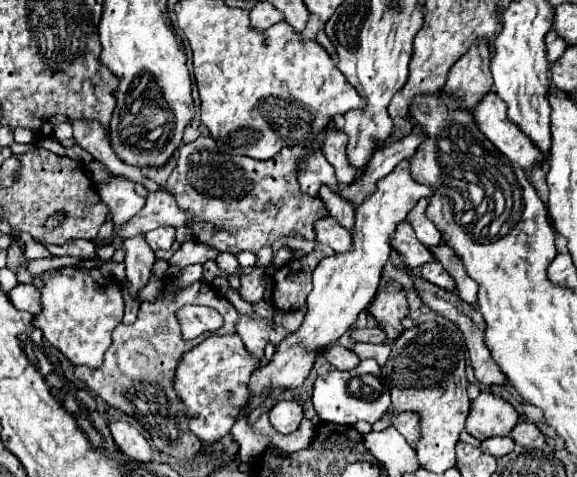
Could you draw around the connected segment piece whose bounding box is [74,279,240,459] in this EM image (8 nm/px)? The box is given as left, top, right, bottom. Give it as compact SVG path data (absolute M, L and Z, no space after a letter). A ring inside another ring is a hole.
M166 279L156 301L154 303L144 301L140 305L138 319L132 325L120 323L114 329L112 345L106 351L104 365L100 369L76 367L74 375L90 391L94 391L104 403L112 405L114 409L124 411L126 415L134 417L140 425L144 425L144 429L152 435L152 443L162 453L180 457L180 459L192 459L200 451L200 441L188 429L184 405L180 403L180 399L174 395L174 389L172 389L172 377L174 377L174 369L176 369L180 357L186 351L190 351L194 345L198 345L198 341L202 341L204 335L200 335L198 339L192 339L192 341L182 339L182 329L180 329L176 311L182 309L184 305L214 307L224 317L224 325L216 333L218 335L228 335L228 333L234 335L236 333L236 323L238 323L240 315L238 315L236 307L226 297L222 297L212 285L208 285L206 281L200 279L188 287L178 287L174 279ZM116 349L118 349L118 353L116 353ZM116 357L118 357L118 361L116 361Z

